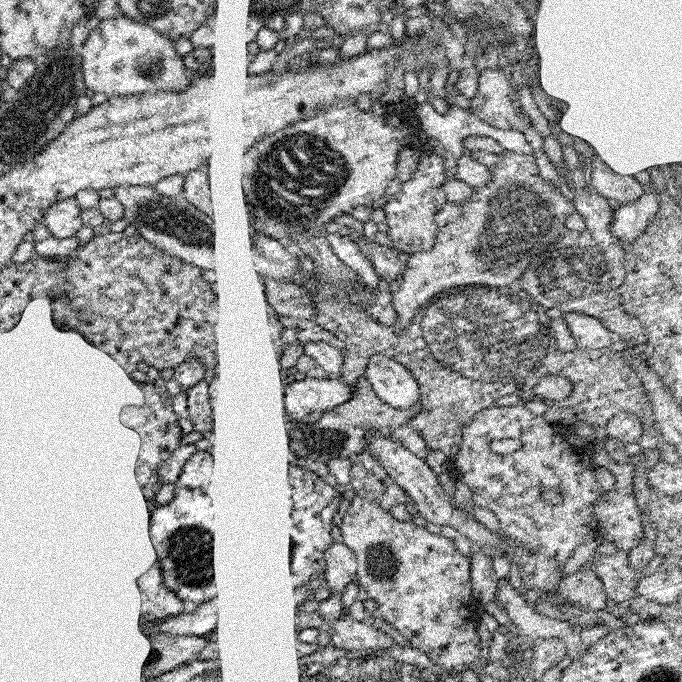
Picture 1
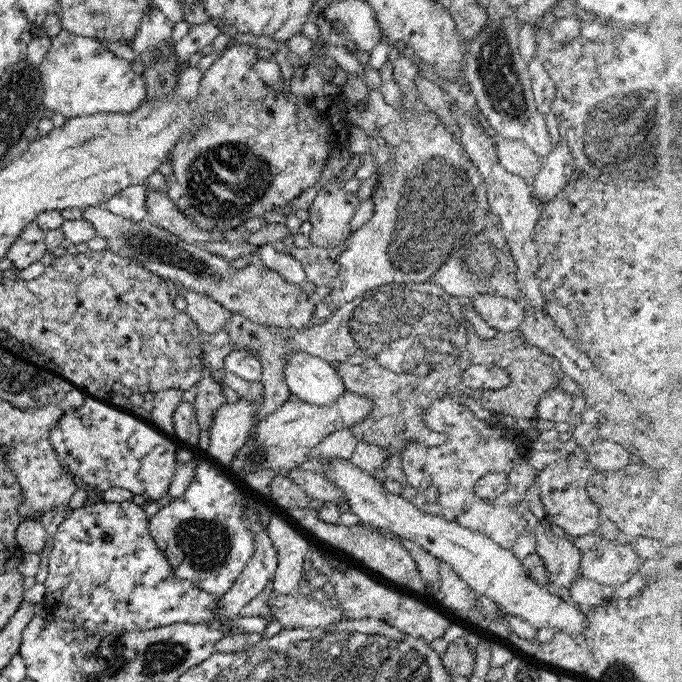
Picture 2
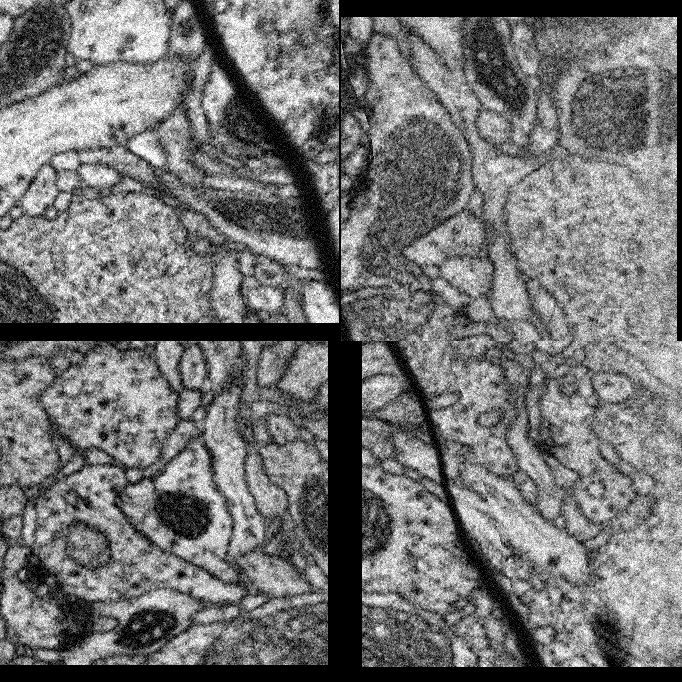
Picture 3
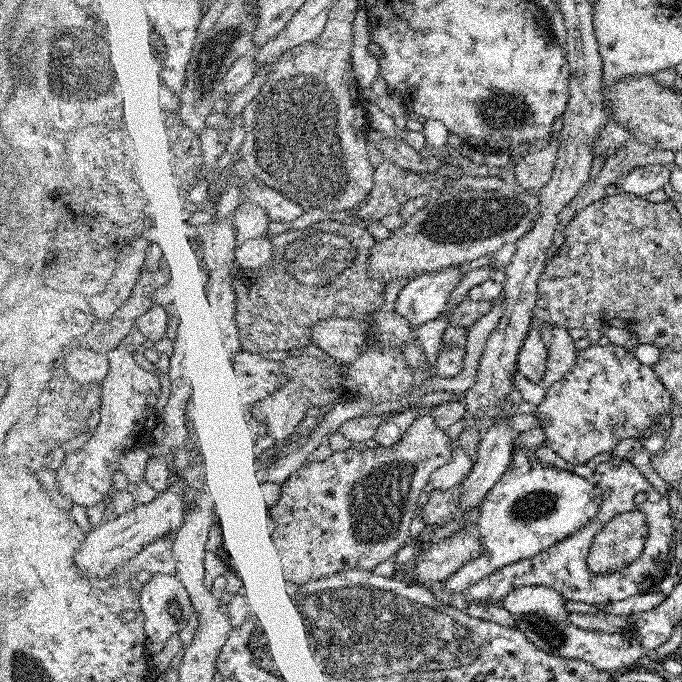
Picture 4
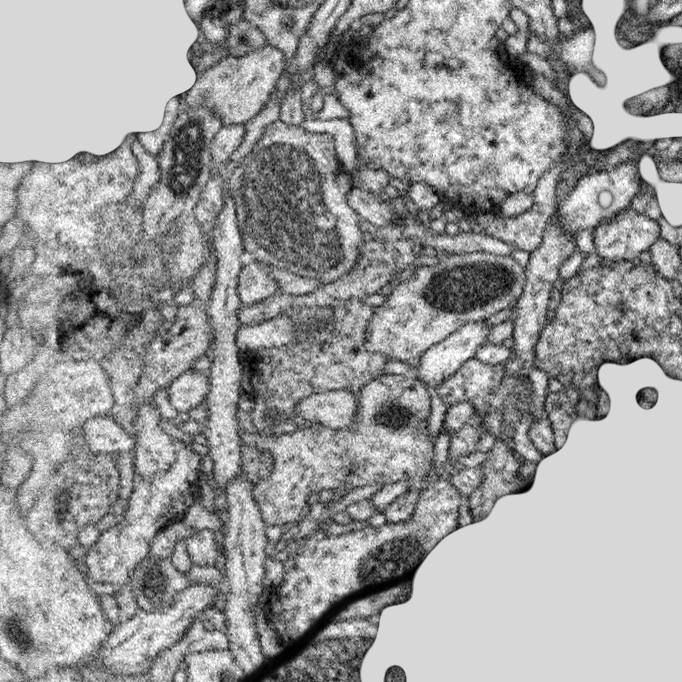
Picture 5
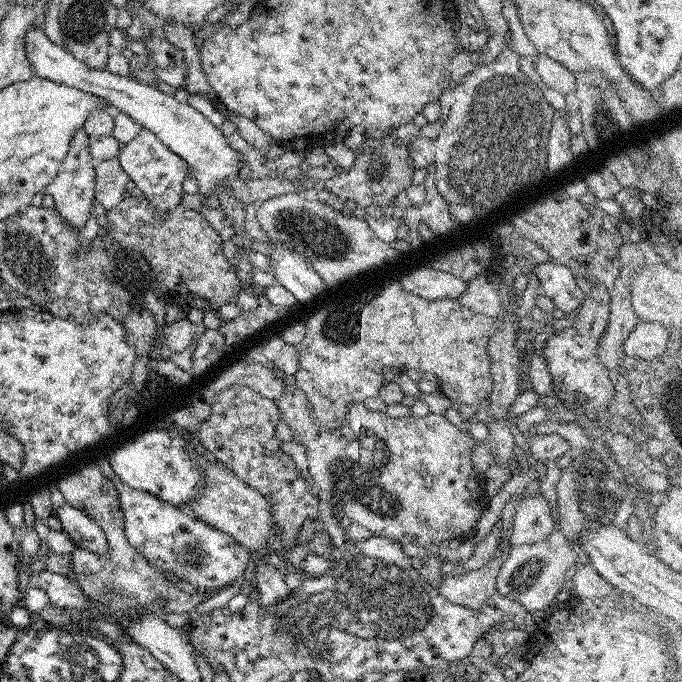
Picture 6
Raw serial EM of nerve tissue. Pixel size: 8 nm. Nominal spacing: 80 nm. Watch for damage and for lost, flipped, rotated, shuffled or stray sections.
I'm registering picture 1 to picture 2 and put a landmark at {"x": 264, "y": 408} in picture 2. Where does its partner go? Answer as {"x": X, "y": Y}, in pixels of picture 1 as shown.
{"x": 337, "y": 395}

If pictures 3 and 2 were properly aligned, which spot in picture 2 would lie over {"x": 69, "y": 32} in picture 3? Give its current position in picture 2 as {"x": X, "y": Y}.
{"x": 46, "y": 88}

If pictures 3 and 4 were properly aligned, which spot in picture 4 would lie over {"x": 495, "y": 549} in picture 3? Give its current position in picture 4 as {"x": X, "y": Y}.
{"x": 188, "y": 511}

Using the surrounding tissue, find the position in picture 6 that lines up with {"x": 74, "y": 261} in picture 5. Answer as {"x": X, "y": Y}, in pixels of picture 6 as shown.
{"x": 681, "y": 165}

